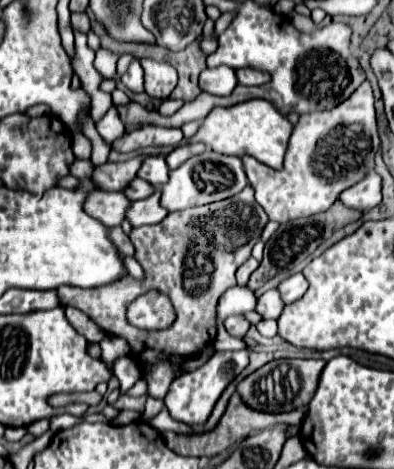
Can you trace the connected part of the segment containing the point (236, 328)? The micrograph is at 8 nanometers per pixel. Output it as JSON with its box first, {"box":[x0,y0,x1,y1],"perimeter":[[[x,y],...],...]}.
{"box":[224,314,250,338],"perimeter":[[[234,314],[234,316],[228,316],[228,318],[226,318],[224,326],[226,326],[226,330],[228,330],[232,336],[240,338],[240,336],[244,336],[244,334],[248,332],[250,322],[244,318],[244,314]]]}

